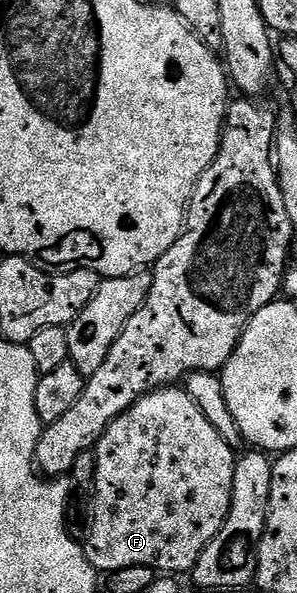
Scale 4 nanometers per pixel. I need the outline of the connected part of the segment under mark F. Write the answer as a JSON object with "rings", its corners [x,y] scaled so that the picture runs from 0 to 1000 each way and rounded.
{"rings":[[[572,651],[502,661],[481,671],[458,675],[424,695],[401,698],[401,705],[387,705],[367,713],[360,725],[340,734],[340,744],[323,752],[320,767],[327,784],[320,786],[320,813],[306,825],[313,885],[300,890],[300,906],[279,911],[286,938],[306,948],[306,954],[340,968],[414,961],[414,954],[495,954],[529,968],[646,966],[684,934],[684,927],[710,914],[710,907],[724,907],[724,901],[737,901],[737,894],[764,874],[778,853],[785,815],[791,813],[791,786],[805,774],[788,755],[764,745],[751,745],[737,725],[724,725],[724,718],[710,718],[710,712],[697,712],[684,691],[670,691],[670,685],[657,685],[657,678],[643,678],[643,671],[623,661],[620,653]]]}

